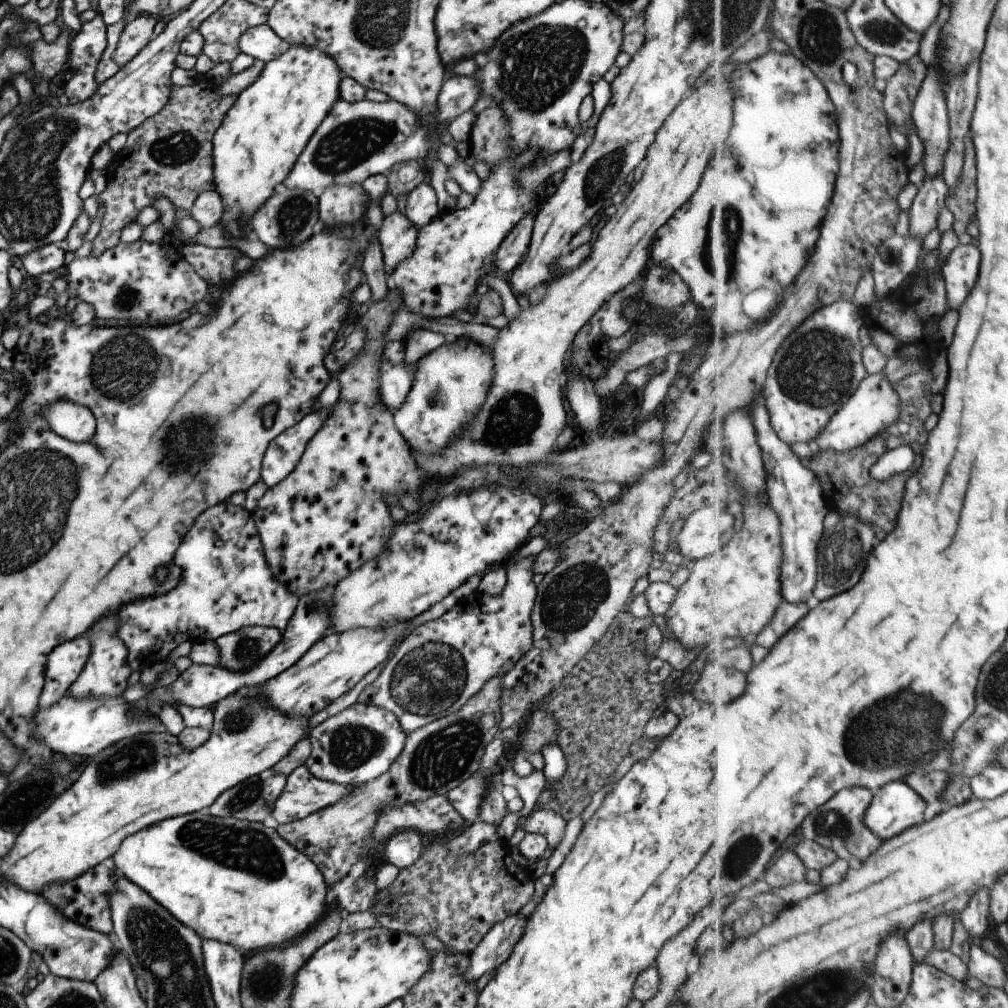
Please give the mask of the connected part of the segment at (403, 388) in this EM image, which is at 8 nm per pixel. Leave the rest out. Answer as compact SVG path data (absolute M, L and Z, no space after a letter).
M383 357L381 364L380 400L392 412L400 408L414 384L415 364L391 364Z

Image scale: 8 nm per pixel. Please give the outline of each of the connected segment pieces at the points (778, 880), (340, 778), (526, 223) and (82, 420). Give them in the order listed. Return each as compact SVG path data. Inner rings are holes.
M788 851L769 868L765 880L773 887L783 888L796 882L806 881L807 872L808 866L802 857L798 856L797 851Z
M354 703L330 716L310 732L312 754L306 760L312 776L344 786L366 786L386 774L402 754L406 732L394 712L385 708Z
M528 212L500 243L494 260L498 276L506 277L524 260L531 241L534 221L534 212Z
M58 400L50 404L42 416L50 424L52 431L70 440L70 442L82 442L90 440L94 436L94 416L89 408L72 404L70 400Z

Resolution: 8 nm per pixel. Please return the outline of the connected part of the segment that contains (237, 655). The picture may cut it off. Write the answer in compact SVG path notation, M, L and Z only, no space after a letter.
M252 625L215 640L220 652L220 667L250 670L282 640L283 633L274 627Z

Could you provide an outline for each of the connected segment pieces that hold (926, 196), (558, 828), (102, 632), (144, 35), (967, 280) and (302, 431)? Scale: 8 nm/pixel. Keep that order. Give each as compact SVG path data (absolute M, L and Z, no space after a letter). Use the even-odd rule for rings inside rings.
M944 174L923 181L910 208L910 236L925 241L928 234L936 230L938 216L947 207L948 196L949 187Z
M552 809L533 810L524 824L520 826L526 833L536 833L540 836L545 836L548 841L548 846L552 850L556 850L562 838L564 838L564 830L566 830L567 821L564 817L553 811Z
M108 614L102 620L98 620L84 635L92 644L92 652L90 652L86 666L84 666L80 676L65 693L66 696L73 696L76 700L80 700L82 697L122 697L124 690L127 688L128 677L132 670L128 666L126 645L116 634L118 634L118 618L116 618L116 614Z
M139 15L134 21L127 23L113 52L113 61L118 66L128 64L152 40L152 32L157 23L152 15Z
M970 244L960 245L944 266L944 276L953 310L960 311L960 306L970 296L970 290L974 290L974 286L978 284L980 264L982 264L980 248Z
M331 409L307 414L298 424L279 434L266 449L260 480L269 488L284 480L292 472L314 434L322 428L322 422L330 416Z

